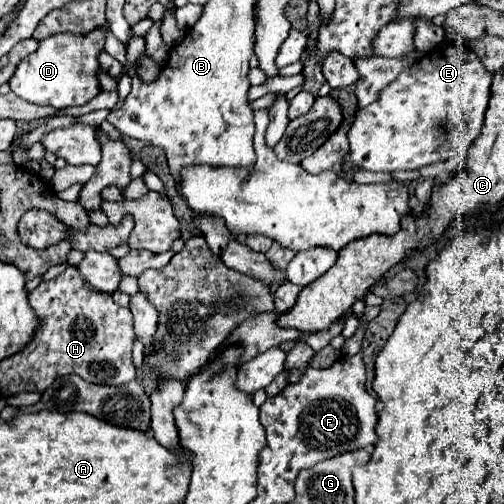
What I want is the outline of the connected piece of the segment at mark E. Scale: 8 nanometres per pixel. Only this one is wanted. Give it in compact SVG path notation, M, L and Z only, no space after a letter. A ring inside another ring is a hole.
M447 43L439 51L427 53L423 59L407 67L407 71L401 71L399 77L381 91L375 103L357 111L357 117L349 129L349 153L341 177L345 177L351 167L391 173L399 169L421 169L425 165L467 153L483 127L491 79L493 75L483 67L477 55L463 45Z

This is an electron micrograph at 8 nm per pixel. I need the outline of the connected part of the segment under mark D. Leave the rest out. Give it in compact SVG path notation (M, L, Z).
M95 29L95 31L87 33L87 35L53 35L49 39L43 39L39 43L39 49L19 63L15 75L9 81L11 91L15 95L19 95L21 99L29 101L29 103L51 105L55 109L85 105L101 91L101 85L99 85L99 79L97 79L97 73L99 73L101 67L99 67L97 57L103 51L105 51L105 29Z

